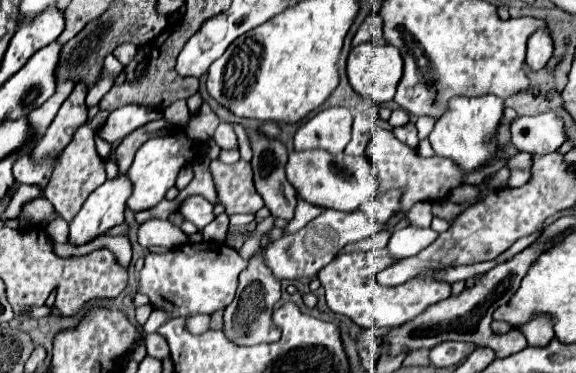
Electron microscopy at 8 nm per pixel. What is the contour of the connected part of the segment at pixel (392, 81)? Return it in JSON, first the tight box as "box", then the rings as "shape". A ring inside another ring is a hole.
{"box":[347,43,403,103],"shape":[[[363,43],[359,47],[353,47],[347,59],[347,75],[351,87],[361,93],[363,97],[369,97],[374,103],[387,103],[393,99],[397,91],[397,83],[403,75],[403,59],[401,53],[393,45],[377,45],[377,43]]]}

